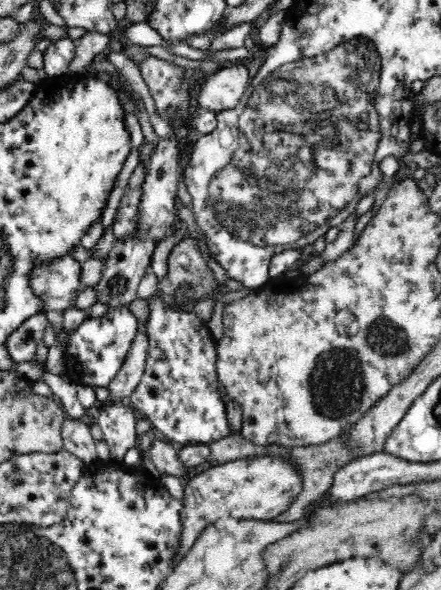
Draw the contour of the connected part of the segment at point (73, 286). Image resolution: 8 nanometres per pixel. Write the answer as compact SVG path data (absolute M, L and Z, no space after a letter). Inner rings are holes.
M63 257L51 265L43 265L29 273L35 294L45 298L45 311L73 308L83 287L83 262Z

